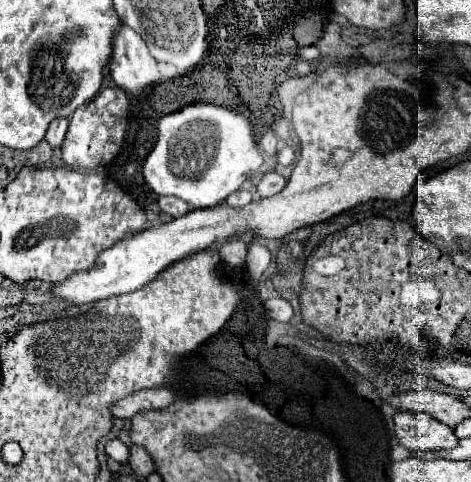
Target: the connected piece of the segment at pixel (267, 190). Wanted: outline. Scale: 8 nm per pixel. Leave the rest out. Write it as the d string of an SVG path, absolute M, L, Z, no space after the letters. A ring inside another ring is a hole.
M269 171L259 181L257 191L259 191L259 197L271 197L271 195L277 195L285 185L287 185L287 179L283 175L279 175L277 171Z

